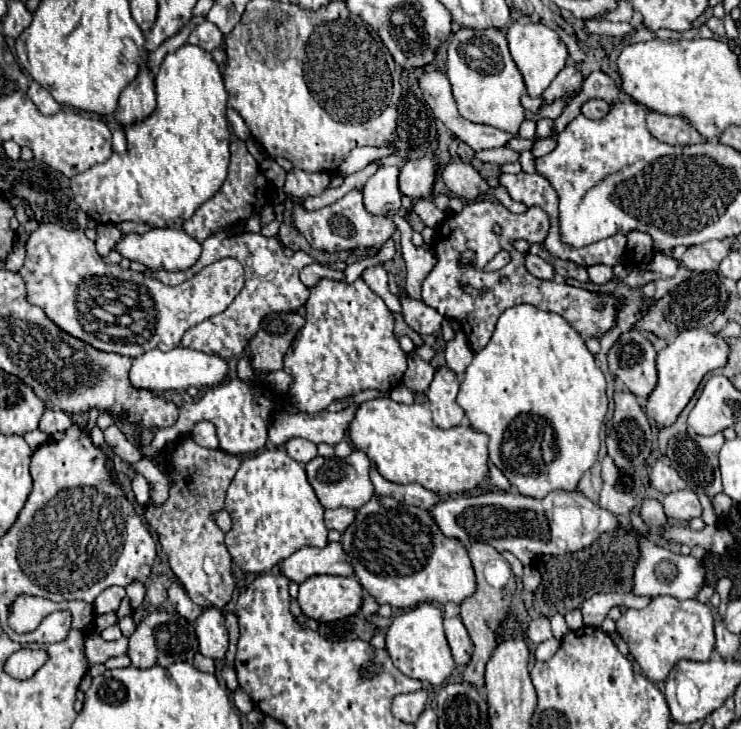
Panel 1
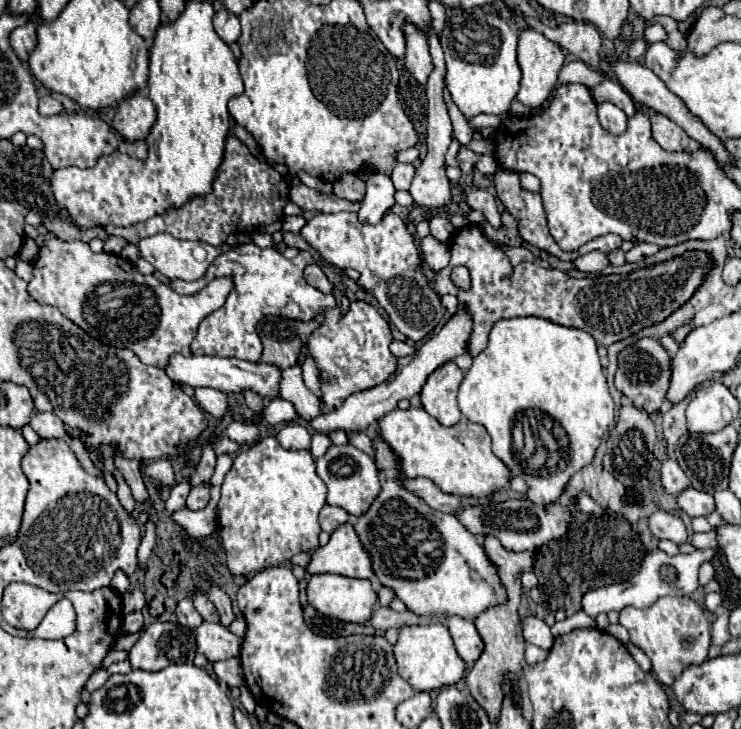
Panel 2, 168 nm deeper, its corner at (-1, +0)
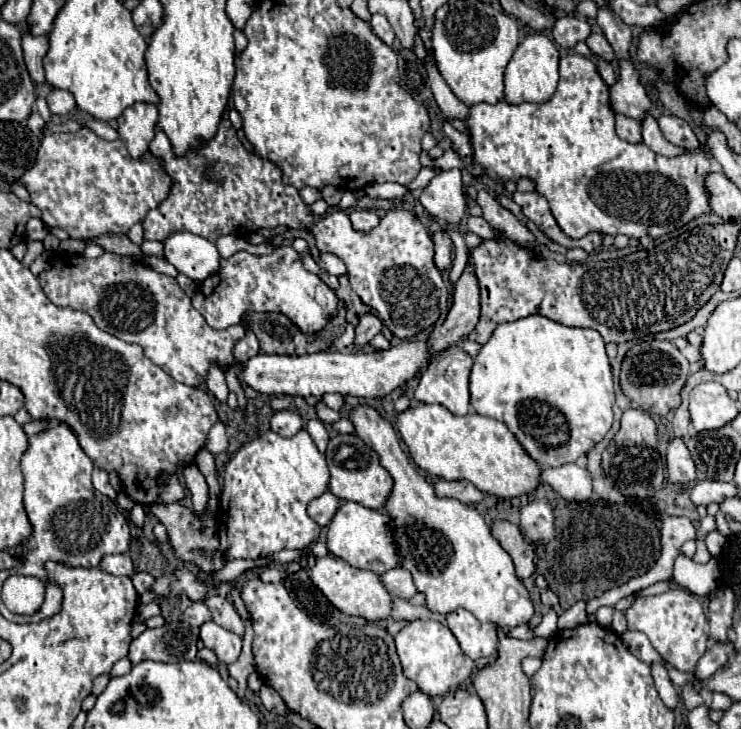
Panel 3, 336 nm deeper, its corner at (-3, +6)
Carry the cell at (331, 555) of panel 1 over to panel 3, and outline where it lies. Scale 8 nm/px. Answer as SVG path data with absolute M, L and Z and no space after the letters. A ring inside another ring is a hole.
M345 502L337 510L337 514L335 514L335 518L333 518L333 522L329 524L329 530L327 530L325 544L327 544L329 554L335 556L335 558L345 560L353 568L373 570L379 576L383 572L395 568L399 564L399 556L395 552L393 538L389 536L387 520L389 520L389 516L385 516L381 512L363 508L363 506L355 504L355 502Z

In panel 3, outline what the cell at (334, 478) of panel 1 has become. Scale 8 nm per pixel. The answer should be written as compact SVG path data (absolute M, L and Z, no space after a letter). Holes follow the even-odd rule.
M335 434L327 444L325 458L327 458L329 472L331 472L331 480L329 480L331 494L335 494L339 500L357 502L369 510L383 508L387 496L391 494L393 480L389 472L381 468L379 456L377 454L371 456L371 448L365 442L361 442L361 438L353 434Z

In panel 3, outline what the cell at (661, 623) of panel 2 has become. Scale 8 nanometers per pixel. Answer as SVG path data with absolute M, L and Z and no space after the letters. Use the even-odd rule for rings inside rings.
M673 586L657 596L637 598L631 608L625 610L625 618L629 622L629 630L647 634L649 642L663 656L663 660L681 672L693 672L697 660L705 654L709 636L705 632L707 618L703 606L695 594L689 594L689 590L681 586Z

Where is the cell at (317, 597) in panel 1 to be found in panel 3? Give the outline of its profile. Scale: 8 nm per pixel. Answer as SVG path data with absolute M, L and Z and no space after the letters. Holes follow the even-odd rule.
M323 556L317 558L317 564L315 568L311 568L309 578L325 594L325 598L343 614L363 616L365 620L375 622L375 620L385 620L391 612L391 602L393 602L391 594L383 588L379 576L369 570L357 570L339 558Z

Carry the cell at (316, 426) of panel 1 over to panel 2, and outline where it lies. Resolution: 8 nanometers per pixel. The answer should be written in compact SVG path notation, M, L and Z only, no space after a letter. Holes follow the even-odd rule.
M459 302L459 310L455 312L455 316L451 316L451 318L447 320L447 324L441 328L441 332L435 334L433 338L429 338L415 354L405 356L405 358L399 358L395 372L393 372L385 382L381 382L379 386L373 386L373 388L365 390L365 392L351 394L351 396L341 404L341 408L335 408L335 410L331 410L331 412L325 412L325 414L317 416L315 420L311 420L311 426L313 426L317 432L321 432L321 434L329 434L329 432L333 432L333 430L337 430L337 428L345 430L347 434L367 430L367 426L369 426L371 422L375 422L375 420L379 420L381 416L385 416L387 412L395 410L395 408L397 408L397 402L399 402L401 398L413 398L415 394L419 394L421 388L423 388L423 384L425 384L425 380L427 380L427 376L429 376L435 368L443 366L445 362L451 362L453 358L457 358L457 356L461 356L461 354L465 354L465 352L467 352L467 340L469 340L469 336L471 336L471 330L473 330L473 322L471 322L469 310L467 310L467 306L465 306L463 302Z

